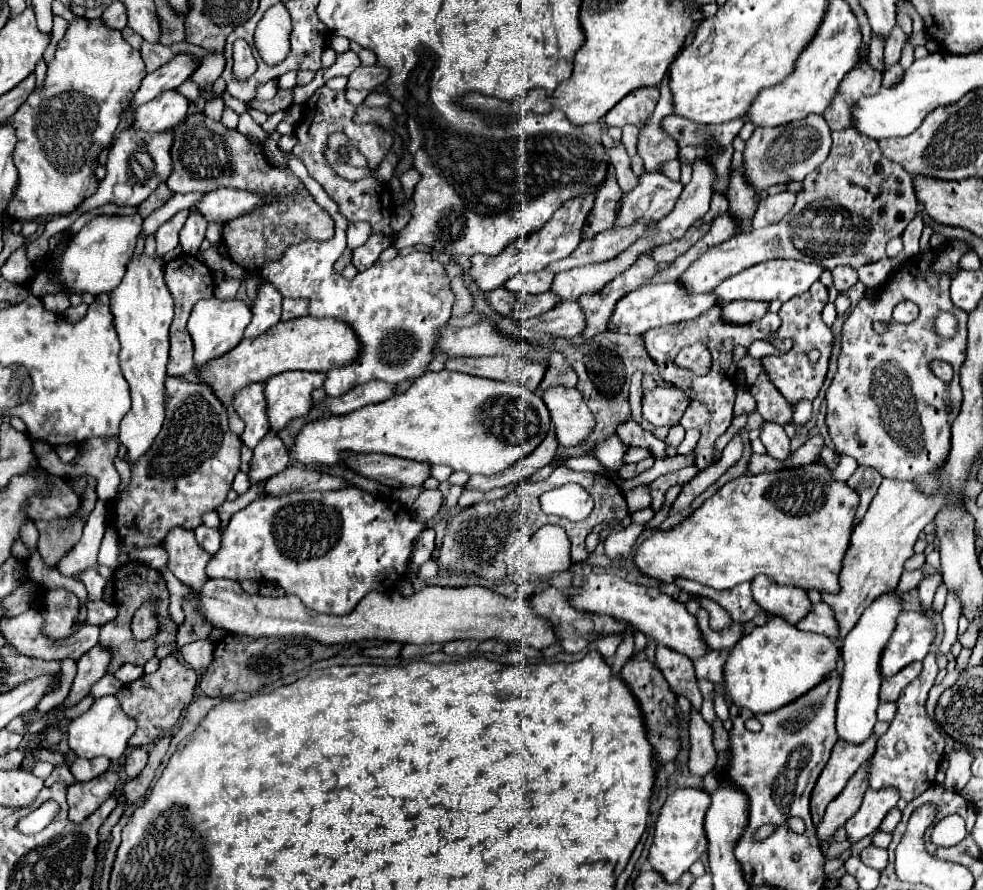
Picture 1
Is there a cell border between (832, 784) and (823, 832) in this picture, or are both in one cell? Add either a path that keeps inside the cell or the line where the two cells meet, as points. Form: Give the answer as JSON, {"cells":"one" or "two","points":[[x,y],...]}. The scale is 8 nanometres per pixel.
{"cells":"two","points":[[815,828],[822,821],[827,806],[840,795],[848,781],[852,778],[852,775],[861,766],[866,765]]}

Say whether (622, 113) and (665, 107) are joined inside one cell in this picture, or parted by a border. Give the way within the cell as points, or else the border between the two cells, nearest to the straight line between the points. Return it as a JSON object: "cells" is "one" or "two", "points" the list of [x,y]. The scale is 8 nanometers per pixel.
{"cells":"two","points":[[639,130],[644,129],[644,127],[647,125],[648,119],[656,110],[658,101],[661,97],[661,91],[659,86]]}

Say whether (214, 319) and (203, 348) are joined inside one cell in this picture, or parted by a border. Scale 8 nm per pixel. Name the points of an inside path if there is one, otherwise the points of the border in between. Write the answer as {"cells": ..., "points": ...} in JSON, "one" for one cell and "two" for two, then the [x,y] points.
{"cells":"one","points":[[203,341]]}

